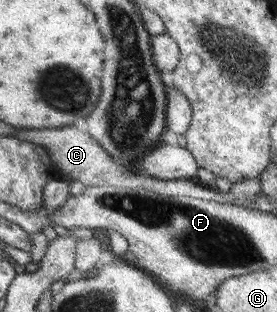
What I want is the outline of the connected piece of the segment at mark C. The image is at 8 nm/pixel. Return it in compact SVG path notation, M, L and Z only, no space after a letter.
M74 125L50 129L21 128L17 131L16 137L19 140L31 142L35 146L42 146L51 157L52 164L63 176L67 176L73 181L79 181L87 187L111 185L119 188L143 188L162 195L188 196L191 198L219 201L220 203L233 202L235 204L235 201L237 201L237 204L241 206L247 206L249 201L253 201L257 197L257 194L261 193L261 177L237 182L232 184L229 192L219 193L213 187L203 187L200 183L195 184L187 179L159 180L151 176L141 175L138 172L127 173L113 156L109 156L109 152L103 150L103 146L93 136L78 130Z

